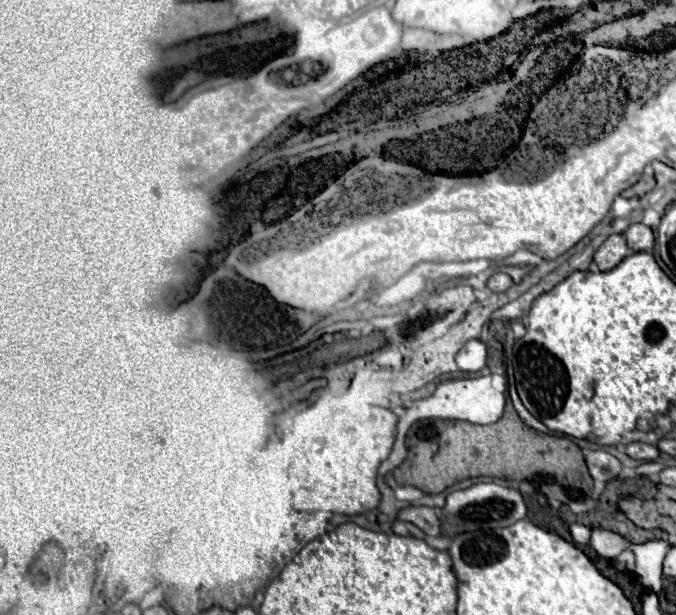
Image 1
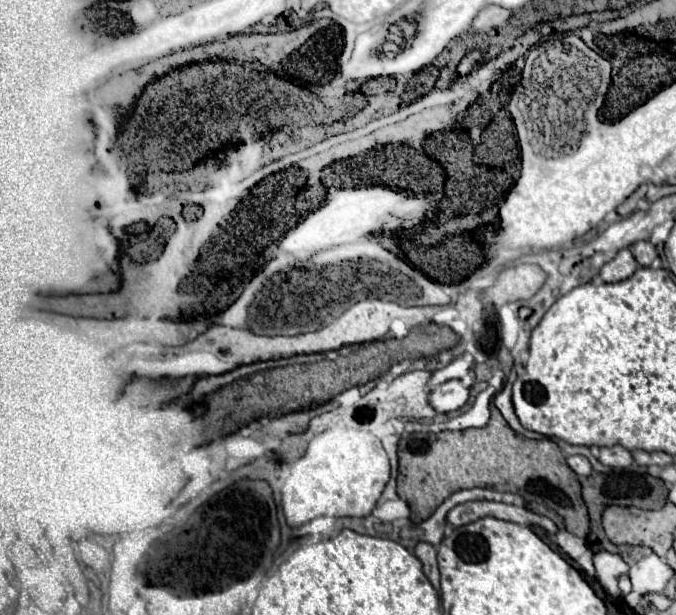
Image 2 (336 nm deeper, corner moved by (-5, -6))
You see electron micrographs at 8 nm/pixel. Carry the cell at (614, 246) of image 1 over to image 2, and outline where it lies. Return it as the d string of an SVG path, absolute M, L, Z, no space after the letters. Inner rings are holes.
M621 249L615 255L615 259L611 259L609 263L605 263L601 267L599 275L601 275L601 279L605 283L615 283L615 281L623 281L623 279L631 277L635 273L635 269L637 269L637 261L631 255L631 251L629 249Z

